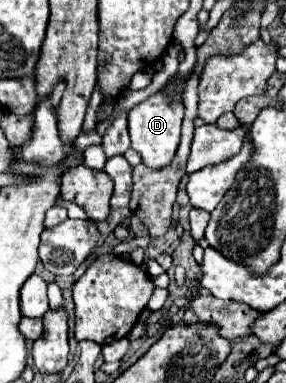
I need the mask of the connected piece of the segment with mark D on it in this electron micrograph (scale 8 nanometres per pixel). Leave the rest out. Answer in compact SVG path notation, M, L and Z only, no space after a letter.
M161 92L149 96L145 102L137 104L129 114L129 136L131 136L131 148L139 152L143 164L149 168L165 168L171 164L177 146L179 146L179 130L181 130L181 120L183 120L183 104L173 102L165 98Z

